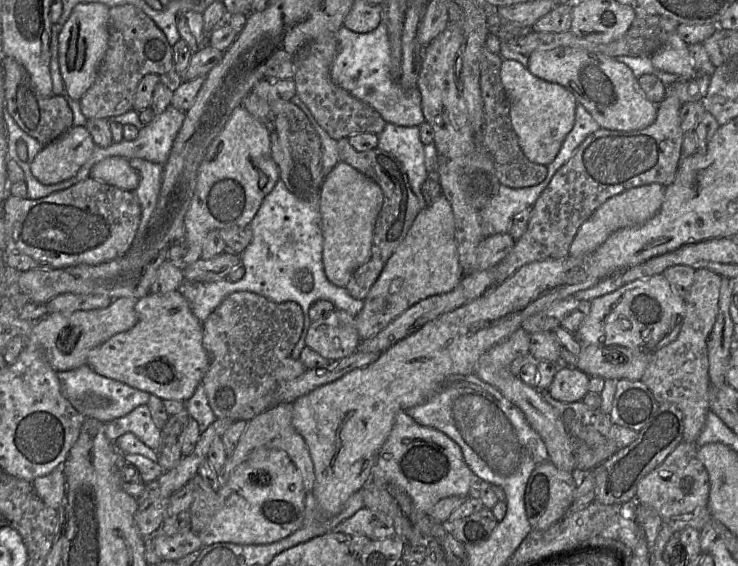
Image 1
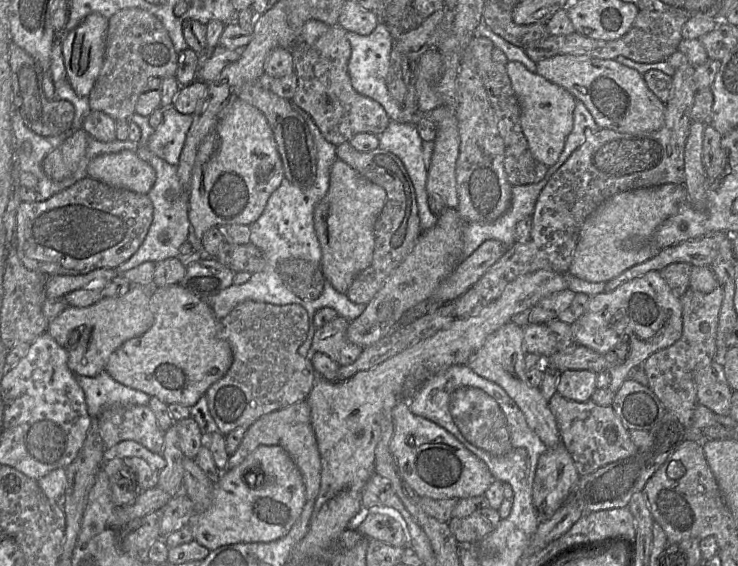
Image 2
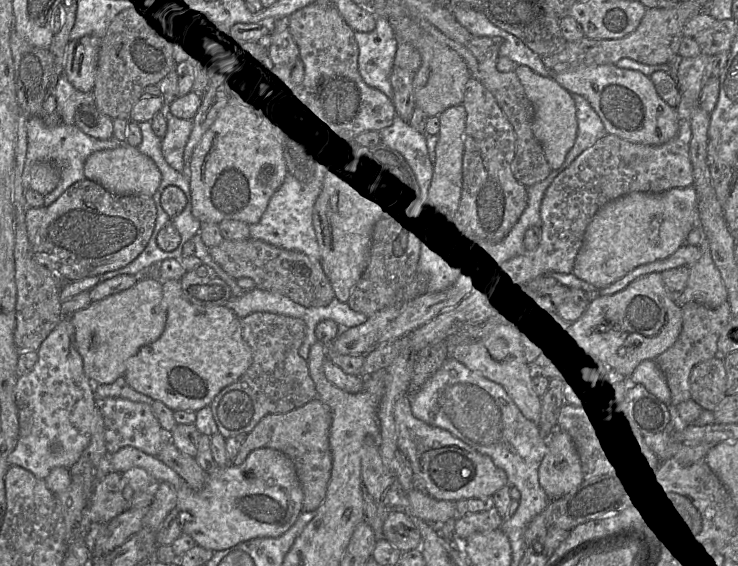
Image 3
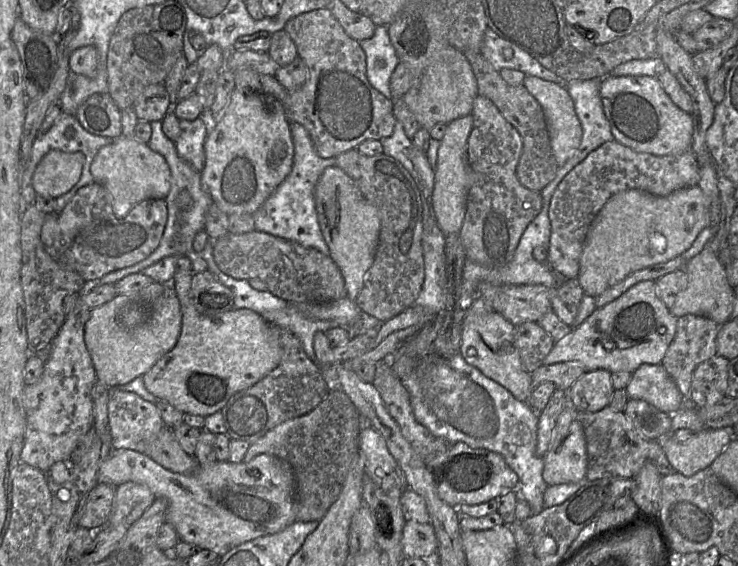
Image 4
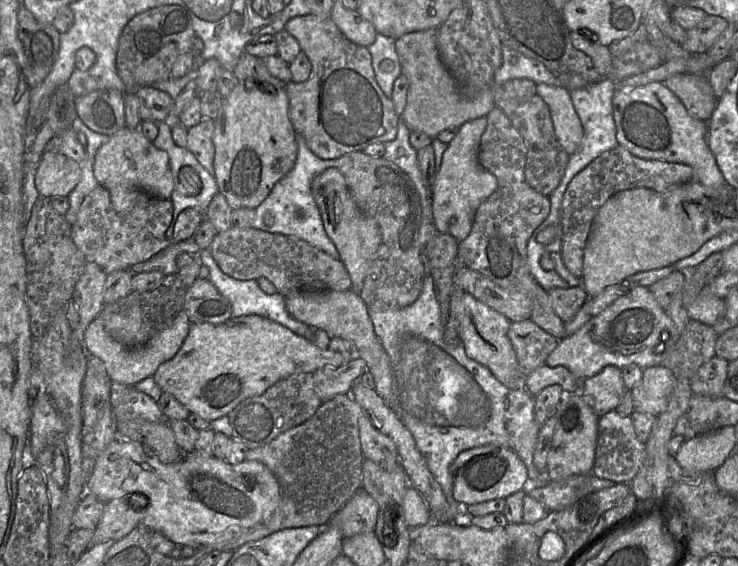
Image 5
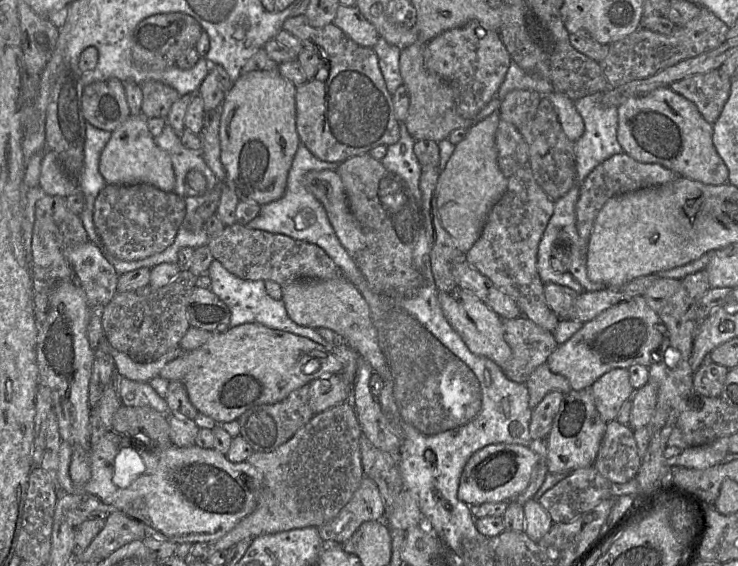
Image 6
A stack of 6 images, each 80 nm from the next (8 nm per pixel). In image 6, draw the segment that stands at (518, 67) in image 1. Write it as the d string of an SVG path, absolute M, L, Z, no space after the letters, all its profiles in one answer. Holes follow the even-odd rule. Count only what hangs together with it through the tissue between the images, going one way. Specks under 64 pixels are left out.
M554 91L546 94L545 97L553 104L567 138L577 142L584 133L585 125L574 105L574 101L566 95Z

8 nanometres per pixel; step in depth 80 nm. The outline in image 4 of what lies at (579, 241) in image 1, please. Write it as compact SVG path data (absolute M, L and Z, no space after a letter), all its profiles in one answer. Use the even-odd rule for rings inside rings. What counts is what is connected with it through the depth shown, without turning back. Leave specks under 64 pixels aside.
M698 185L677 190L667 196L656 196L639 189L619 192L607 200L589 227L577 280L584 293L596 298L629 274L682 255L692 246L699 233L709 226L710 199Z

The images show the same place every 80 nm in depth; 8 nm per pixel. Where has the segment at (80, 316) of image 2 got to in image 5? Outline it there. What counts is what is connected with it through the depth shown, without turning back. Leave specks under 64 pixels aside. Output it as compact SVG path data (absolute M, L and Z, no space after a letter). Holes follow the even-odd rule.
M183 308L170 324L158 331L146 344L138 348L128 348L106 331L102 309L85 331L84 347L89 355L94 355L103 361L112 382L133 386L153 376L163 362L176 355L189 333L190 326L191 322Z

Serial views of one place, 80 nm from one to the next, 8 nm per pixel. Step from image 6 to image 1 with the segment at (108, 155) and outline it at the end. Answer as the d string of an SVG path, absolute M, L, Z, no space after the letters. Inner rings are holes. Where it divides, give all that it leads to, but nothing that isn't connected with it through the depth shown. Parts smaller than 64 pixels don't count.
M119 156L96 163L90 171L90 178L127 191L134 191L140 181L139 174L130 166L129 160Z

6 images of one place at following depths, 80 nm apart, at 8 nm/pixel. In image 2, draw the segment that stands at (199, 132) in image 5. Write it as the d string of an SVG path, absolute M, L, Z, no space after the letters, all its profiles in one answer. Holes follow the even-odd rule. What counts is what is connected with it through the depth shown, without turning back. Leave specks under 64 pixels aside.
M172 105L165 108L162 123L154 129L148 140L148 149L177 166L192 121L192 115L178 112Z

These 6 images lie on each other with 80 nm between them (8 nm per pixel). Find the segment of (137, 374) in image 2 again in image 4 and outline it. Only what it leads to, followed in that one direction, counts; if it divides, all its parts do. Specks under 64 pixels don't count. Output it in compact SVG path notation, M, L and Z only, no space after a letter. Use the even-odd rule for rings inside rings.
M179 270L171 281L182 313L177 343L141 377L156 397L184 413L206 417L220 411L235 393L251 387L278 366L282 357L281 327L245 308L232 308L213 317L200 314L189 297L193 274L192 270Z

